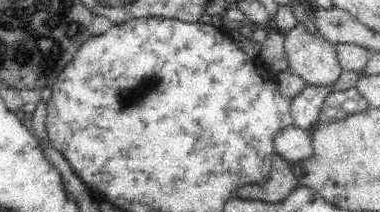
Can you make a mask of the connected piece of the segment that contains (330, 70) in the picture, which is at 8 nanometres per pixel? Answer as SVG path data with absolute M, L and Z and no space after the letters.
M300 21L285 34L284 48L290 70L306 84L334 85L343 72L337 58L337 45L308 31Z

